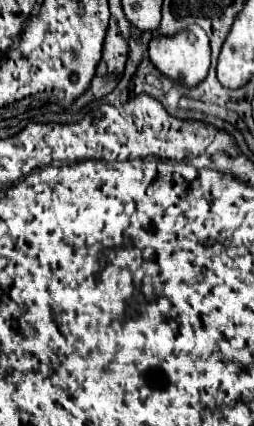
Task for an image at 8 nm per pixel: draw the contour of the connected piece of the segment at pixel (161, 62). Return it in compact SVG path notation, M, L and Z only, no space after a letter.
M191 25L189 29L185 29L183 33L175 33L171 37L163 37L157 35L149 41L149 59L151 63L167 77L171 79L179 79L185 85L197 85L199 81L203 81L207 77L209 71L209 59L211 51L209 51L209 37L207 33L203 33L203 29L199 29L199 25Z

